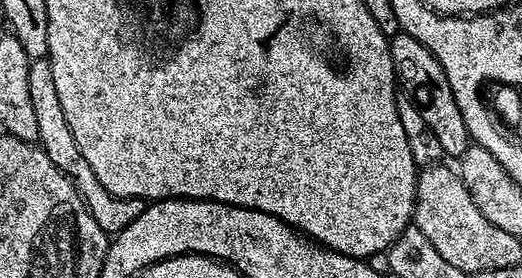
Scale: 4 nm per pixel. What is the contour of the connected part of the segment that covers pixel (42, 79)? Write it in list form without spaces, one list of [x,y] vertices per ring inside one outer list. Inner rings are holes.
[[[47,56],[32,60],[29,67],[29,95],[33,99],[33,112],[37,114],[37,135],[39,136],[37,144],[77,187],[81,199],[87,205],[89,215],[93,215],[93,219],[97,219],[98,225],[109,235],[117,234],[125,227],[129,227],[129,223],[133,223],[133,219],[137,219],[137,215],[141,215],[145,203],[140,197],[118,197],[105,191],[101,179],[97,179],[97,175],[93,175],[93,167],[89,167],[85,155],[81,155],[81,151],[77,147],[77,139],[73,139],[73,131],[69,131],[65,111],[61,111],[57,87],[53,87],[53,67]]]

